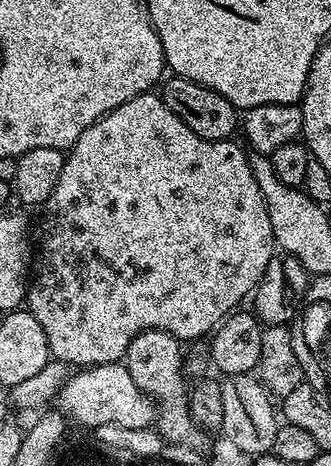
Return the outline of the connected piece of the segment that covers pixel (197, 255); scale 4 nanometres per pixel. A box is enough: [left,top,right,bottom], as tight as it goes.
[26,92,277,368]

